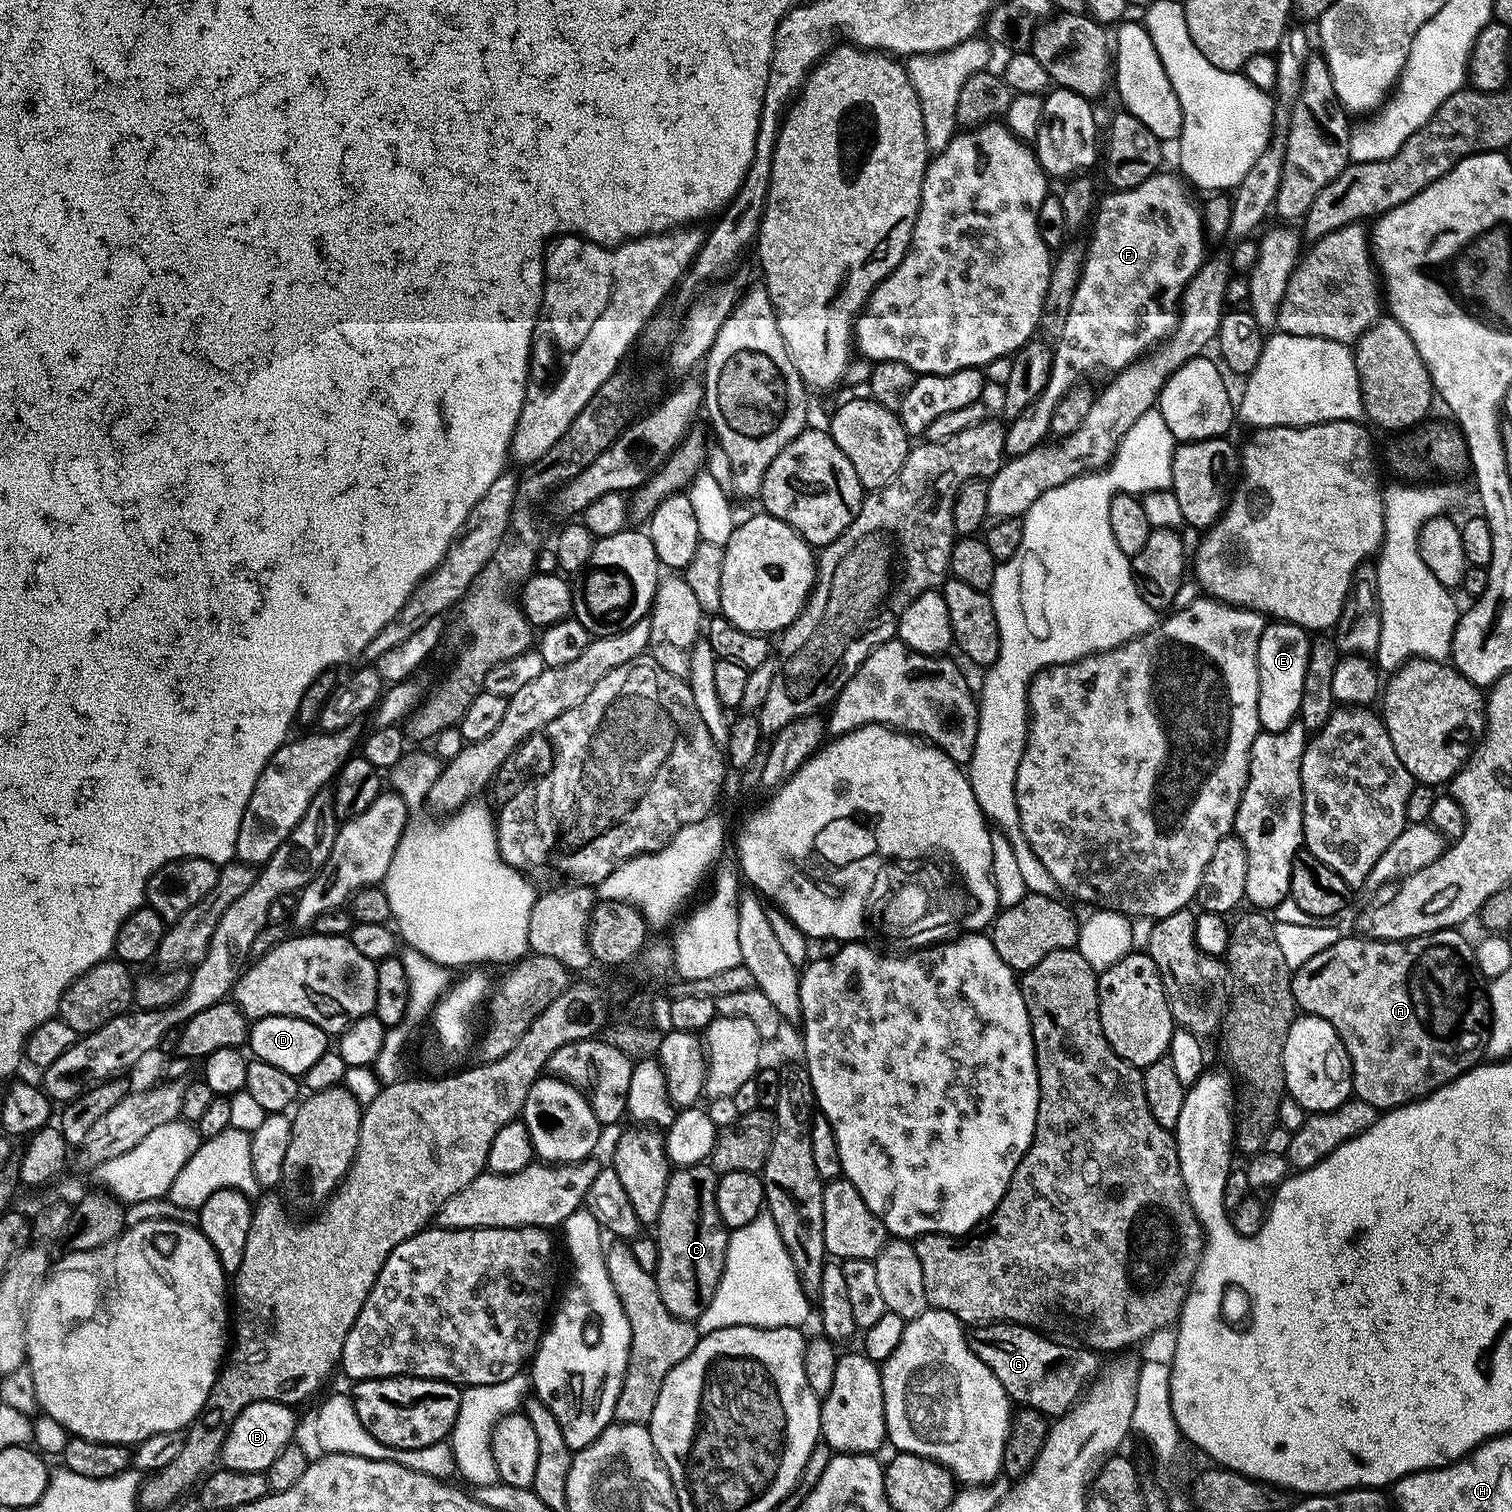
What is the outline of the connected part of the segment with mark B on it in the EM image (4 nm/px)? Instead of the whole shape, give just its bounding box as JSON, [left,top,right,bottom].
[219,1400,296,1473]

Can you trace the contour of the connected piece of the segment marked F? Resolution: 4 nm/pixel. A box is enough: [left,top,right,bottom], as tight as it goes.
[1004,170,1206,457]

